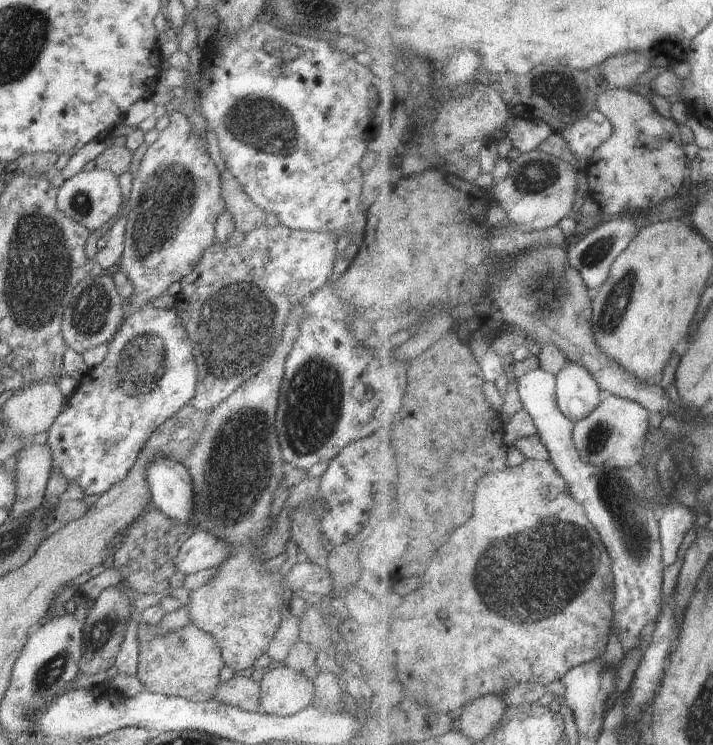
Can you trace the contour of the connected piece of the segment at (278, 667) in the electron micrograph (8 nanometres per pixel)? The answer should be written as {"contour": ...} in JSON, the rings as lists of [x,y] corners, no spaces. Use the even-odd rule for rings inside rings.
{"contour":[[[274,663],[258,683],[260,711],[284,717],[305,710],[313,704],[313,678],[314,675],[306,678],[285,664]]]}

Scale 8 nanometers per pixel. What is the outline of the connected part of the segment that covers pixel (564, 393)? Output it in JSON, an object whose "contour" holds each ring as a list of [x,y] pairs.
{"contour":[[[570,364],[557,376],[557,395],[562,412],[574,422],[588,418],[600,406],[599,380],[583,364]]]}

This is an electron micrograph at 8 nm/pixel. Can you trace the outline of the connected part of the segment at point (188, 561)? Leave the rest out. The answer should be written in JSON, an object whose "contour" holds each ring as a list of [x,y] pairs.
{"contour":[[[195,530],[194,534],[182,544],[174,558],[176,572],[188,576],[200,571],[217,568],[228,560],[232,546],[210,532]]]}

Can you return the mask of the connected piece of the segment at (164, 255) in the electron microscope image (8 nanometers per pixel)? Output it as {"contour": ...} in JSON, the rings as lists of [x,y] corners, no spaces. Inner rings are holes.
{"contour":[[[172,111],[169,117],[168,127],[159,132],[159,138],[154,144],[147,146],[138,172],[133,176],[130,196],[125,199],[127,224],[124,232],[124,252],[116,268],[126,274],[132,284],[132,300],[125,303],[126,314],[150,305],[154,298],[167,293],[171,284],[186,278],[194,270],[204,250],[213,246],[215,221],[226,210],[219,188],[219,171],[207,152],[205,138],[194,132],[192,124],[182,112]]]}

